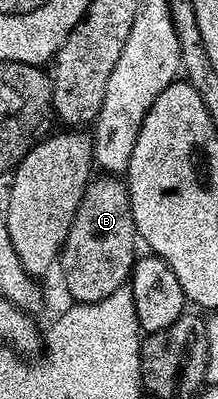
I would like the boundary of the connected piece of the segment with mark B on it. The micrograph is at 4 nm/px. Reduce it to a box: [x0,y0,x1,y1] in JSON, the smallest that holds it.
[59,174,139,304]

